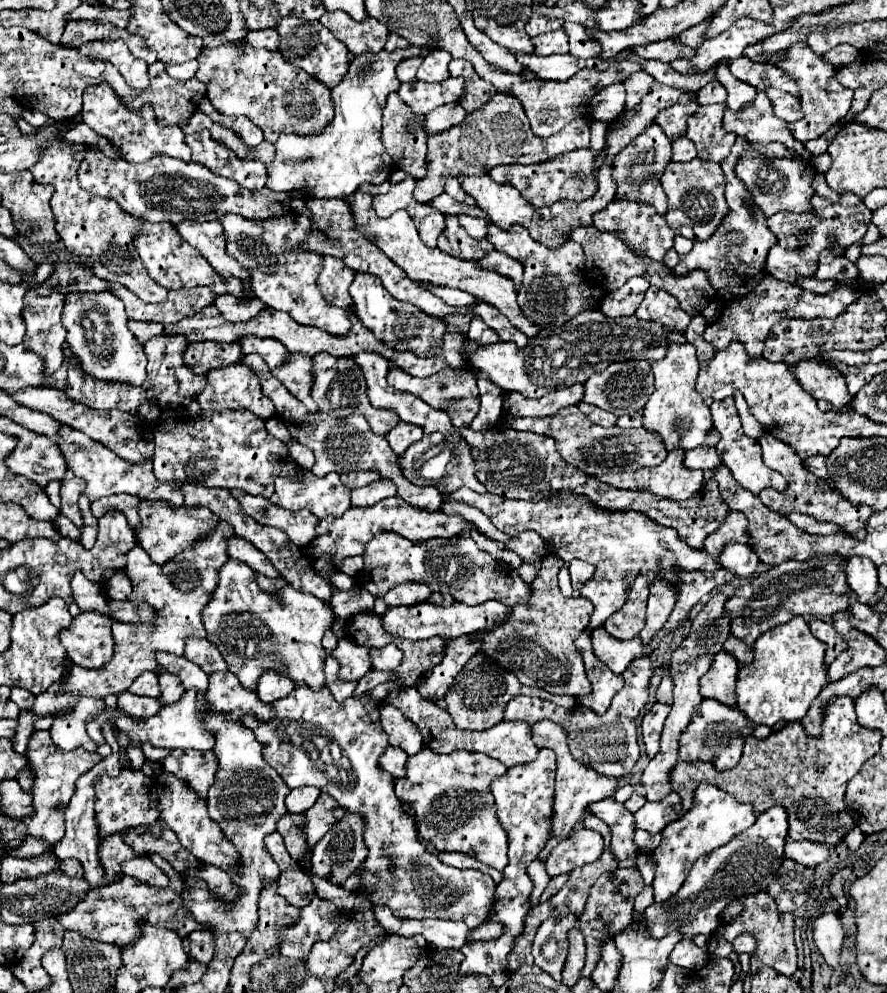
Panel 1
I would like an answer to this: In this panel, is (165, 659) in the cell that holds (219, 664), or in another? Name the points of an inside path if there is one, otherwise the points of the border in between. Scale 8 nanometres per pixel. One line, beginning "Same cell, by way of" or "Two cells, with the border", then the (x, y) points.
Two cells, with the border (184, 656), (189, 661), (192, 661), (195, 665), (198, 665), (198, 668), (201, 668), (208, 676)

